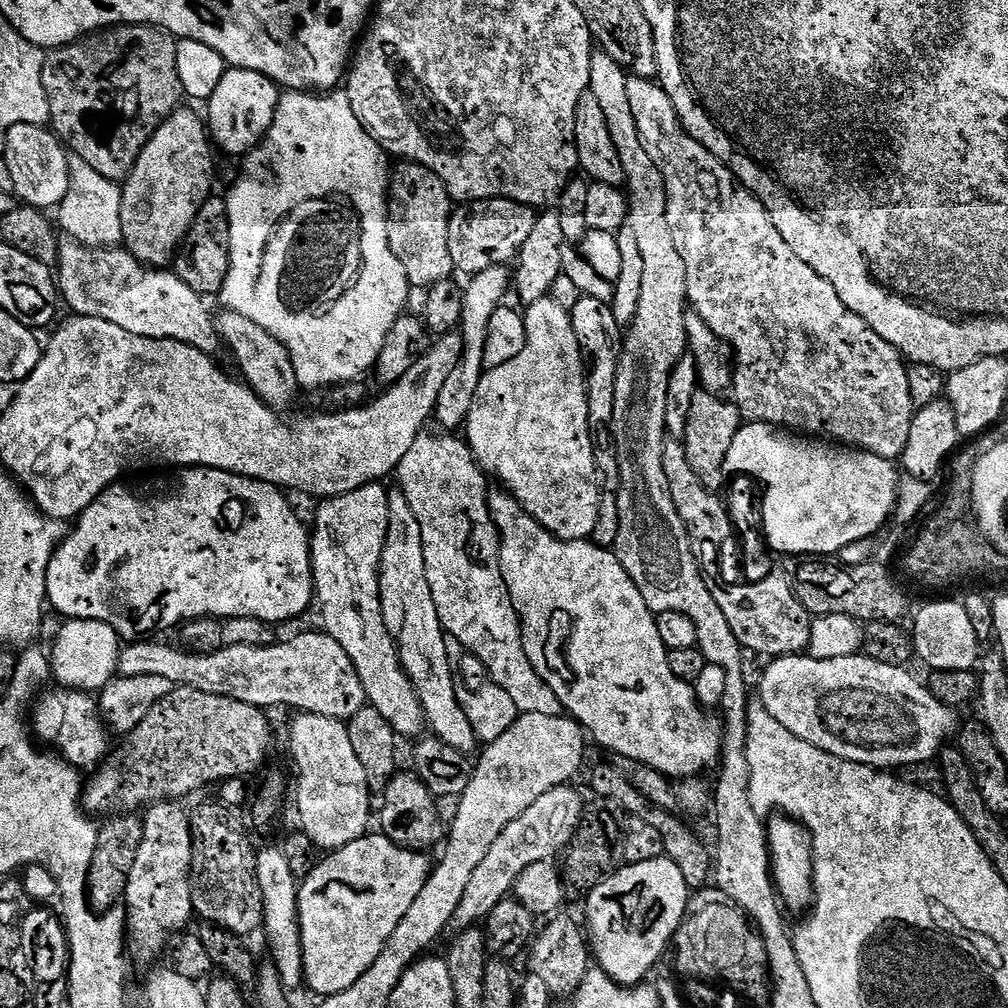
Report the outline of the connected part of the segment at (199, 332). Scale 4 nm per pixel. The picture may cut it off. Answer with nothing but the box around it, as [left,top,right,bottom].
[58,239,222,357]

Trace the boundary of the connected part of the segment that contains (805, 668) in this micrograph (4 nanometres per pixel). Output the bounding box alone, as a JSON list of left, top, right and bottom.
[759,654,957,770]

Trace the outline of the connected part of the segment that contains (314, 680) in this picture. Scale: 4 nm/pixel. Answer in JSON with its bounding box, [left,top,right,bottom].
[118,632,368,722]

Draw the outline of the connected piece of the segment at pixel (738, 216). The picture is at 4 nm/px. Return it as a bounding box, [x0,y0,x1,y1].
[626,77,914,462]

